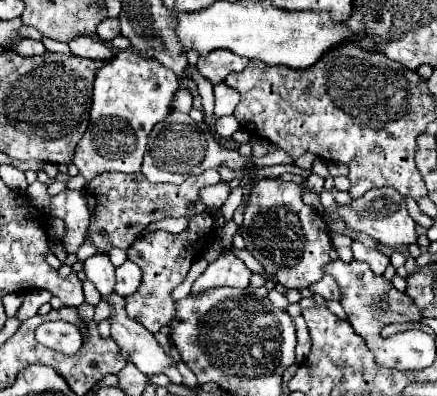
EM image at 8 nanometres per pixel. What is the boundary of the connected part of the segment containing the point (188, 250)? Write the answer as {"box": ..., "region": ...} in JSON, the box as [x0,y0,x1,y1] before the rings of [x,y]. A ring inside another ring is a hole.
{"box":[126,230,202,333],"region":[[[184,230],[180,235],[172,235],[166,231],[152,231],[142,235],[132,247],[126,251],[128,259],[136,263],[142,271],[142,283],[136,293],[126,297],[126,311],[132,319],[140,321],[148,331],[156,333],[164,325],[170,323],[174,315],[174,299],[170,297],[170,291],[180,285],[188,273],[192,263],[202,253],[196,251],[194,243],[190,243],[190,231]]]}

